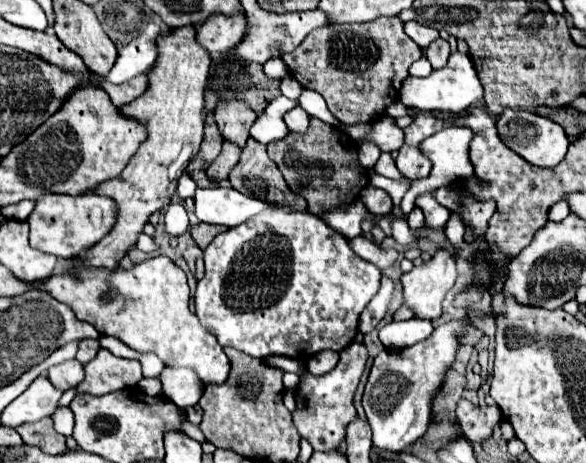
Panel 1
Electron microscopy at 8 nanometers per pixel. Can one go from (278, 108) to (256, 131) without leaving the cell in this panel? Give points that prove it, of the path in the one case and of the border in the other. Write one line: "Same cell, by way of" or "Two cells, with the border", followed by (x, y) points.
Same cell, by way of (271, 122)

